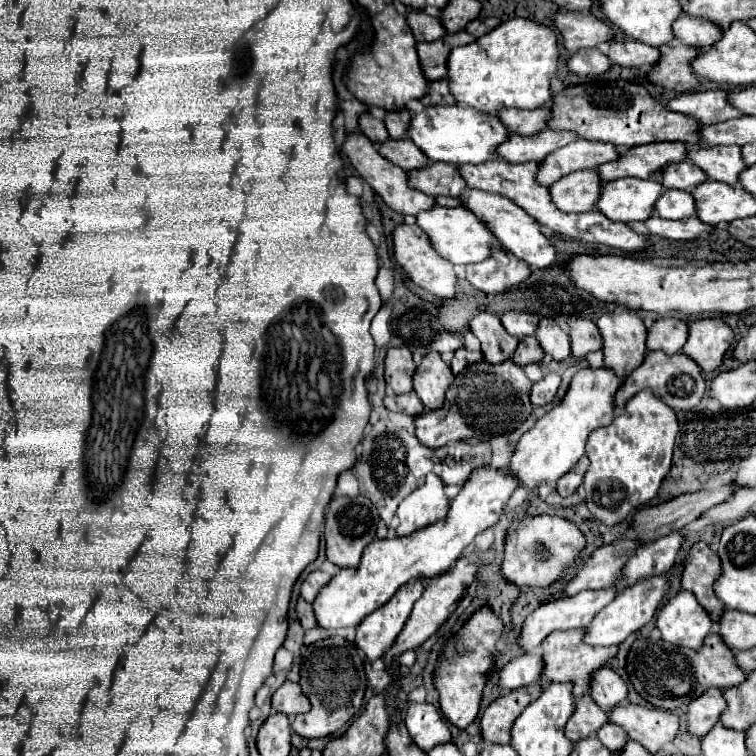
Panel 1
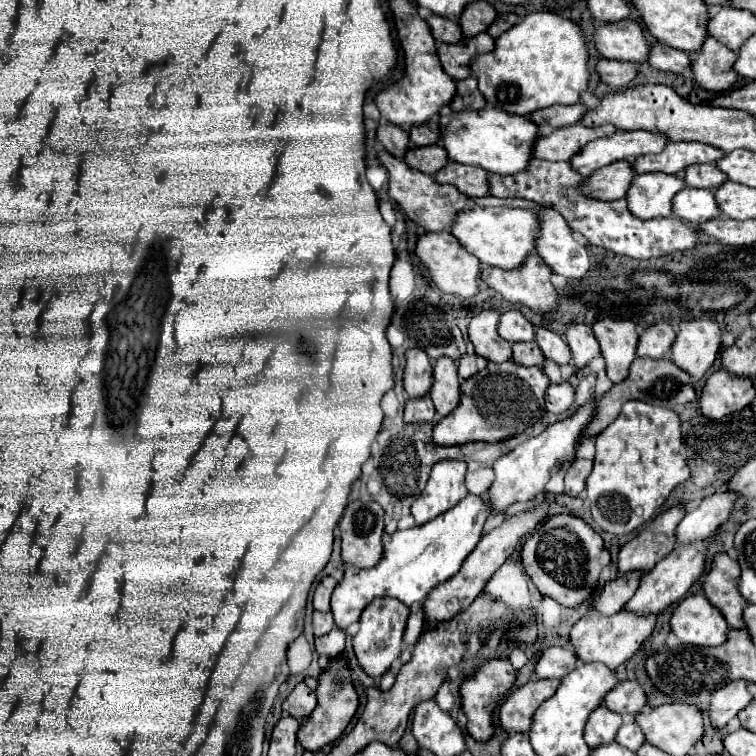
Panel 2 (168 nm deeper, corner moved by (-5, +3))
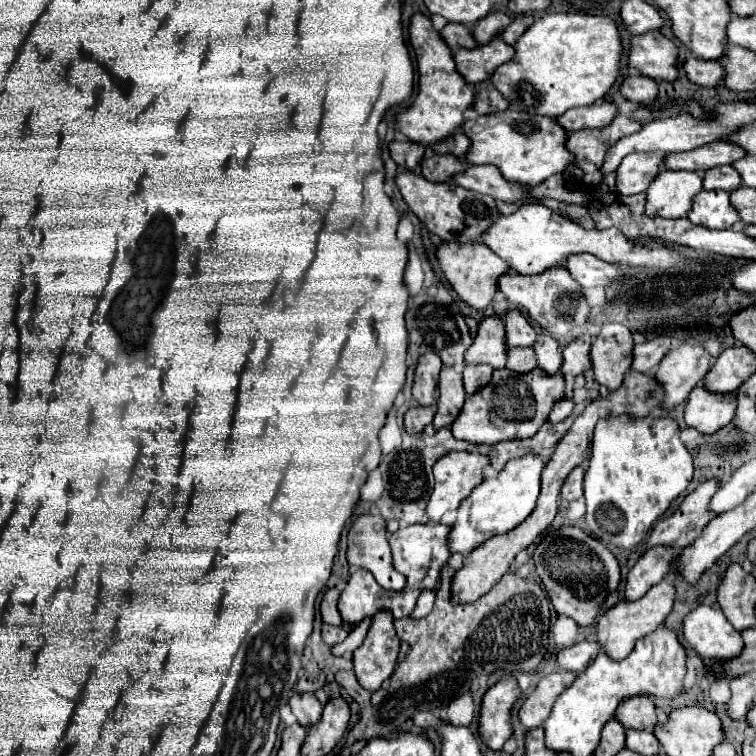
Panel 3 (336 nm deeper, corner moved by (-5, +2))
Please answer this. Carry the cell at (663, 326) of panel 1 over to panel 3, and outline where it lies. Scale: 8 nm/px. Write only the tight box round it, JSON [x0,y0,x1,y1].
[632,336,670,372]

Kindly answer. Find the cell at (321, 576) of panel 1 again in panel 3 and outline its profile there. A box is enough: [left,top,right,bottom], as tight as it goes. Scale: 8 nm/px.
[320,588,342,626]

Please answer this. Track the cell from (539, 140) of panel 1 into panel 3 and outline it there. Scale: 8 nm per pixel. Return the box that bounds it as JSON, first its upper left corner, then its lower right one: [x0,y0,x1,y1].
[566,116,642,186]

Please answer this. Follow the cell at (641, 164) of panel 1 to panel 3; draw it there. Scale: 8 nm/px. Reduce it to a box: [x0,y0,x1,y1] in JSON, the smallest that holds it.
[664,142,746,172]

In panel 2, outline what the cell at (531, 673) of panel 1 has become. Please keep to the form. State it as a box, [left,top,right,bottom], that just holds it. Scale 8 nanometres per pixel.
[536,647,578,679]

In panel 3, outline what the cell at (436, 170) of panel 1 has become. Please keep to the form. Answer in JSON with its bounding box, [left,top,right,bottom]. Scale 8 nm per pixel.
[452,166,538,202]

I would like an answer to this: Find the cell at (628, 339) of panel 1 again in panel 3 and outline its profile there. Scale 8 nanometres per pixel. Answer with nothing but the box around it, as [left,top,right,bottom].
[590,330,634,390]

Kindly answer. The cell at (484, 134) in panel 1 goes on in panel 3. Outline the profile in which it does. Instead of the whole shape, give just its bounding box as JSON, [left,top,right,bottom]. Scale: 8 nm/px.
[462,110,572,186]

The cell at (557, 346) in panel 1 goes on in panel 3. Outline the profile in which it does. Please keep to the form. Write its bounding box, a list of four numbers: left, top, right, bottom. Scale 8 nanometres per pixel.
[534,336,562,374]

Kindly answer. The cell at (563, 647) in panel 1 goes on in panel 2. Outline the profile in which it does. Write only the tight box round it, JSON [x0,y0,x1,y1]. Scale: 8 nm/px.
[570,613,656,669]

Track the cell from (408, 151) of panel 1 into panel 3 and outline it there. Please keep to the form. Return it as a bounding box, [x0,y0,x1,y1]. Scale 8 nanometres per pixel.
[420,154,464,182]

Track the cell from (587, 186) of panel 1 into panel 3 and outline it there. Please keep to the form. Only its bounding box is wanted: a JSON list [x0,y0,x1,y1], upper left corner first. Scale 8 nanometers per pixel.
[616,154,666,196]

